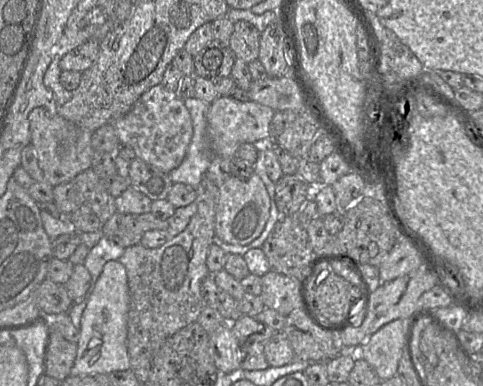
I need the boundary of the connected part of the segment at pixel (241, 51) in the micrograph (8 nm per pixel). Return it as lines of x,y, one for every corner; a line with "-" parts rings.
238,21
229,39
229,46
236,59
250,63
259,57
261,33
251,23

